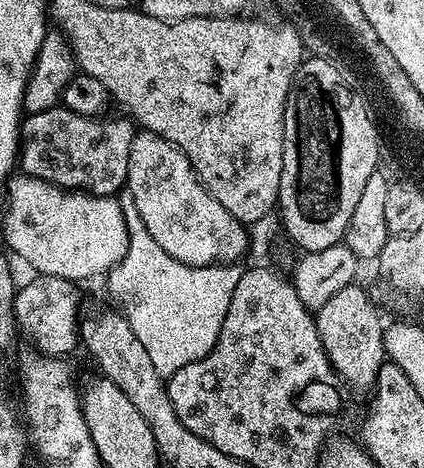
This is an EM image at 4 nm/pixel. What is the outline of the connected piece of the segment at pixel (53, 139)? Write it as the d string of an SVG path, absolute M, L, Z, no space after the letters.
M55 107L48 111L29 114L20 126L21 172L25 176L59 185L62 189L90 193L93 197L114 197L121 194L126 185L136 125L129 116L110 116L85 117L76 115L71 109L65 107Z

